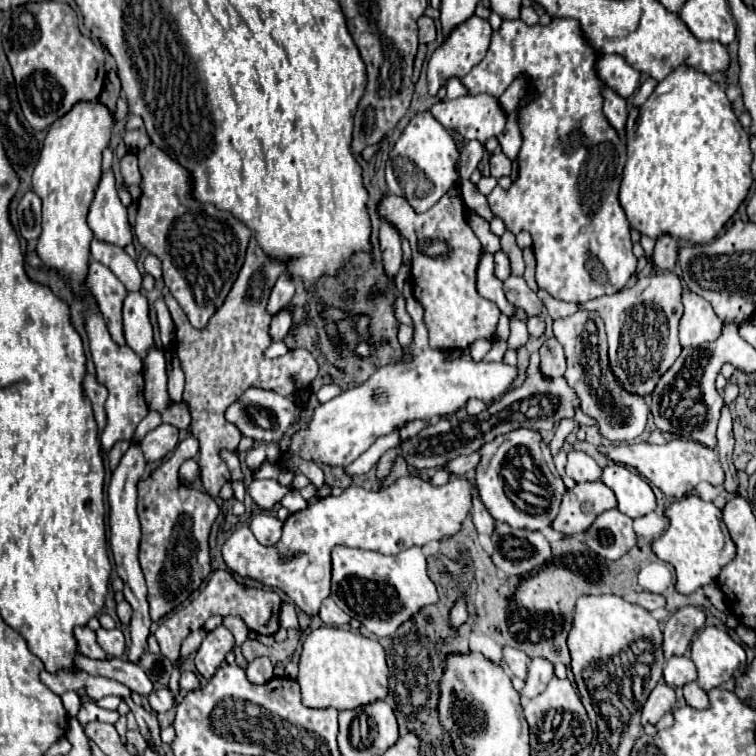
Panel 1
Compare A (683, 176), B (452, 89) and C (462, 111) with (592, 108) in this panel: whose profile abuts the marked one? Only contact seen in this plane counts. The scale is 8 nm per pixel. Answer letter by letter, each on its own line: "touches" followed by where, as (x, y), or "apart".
A: touches (620, 185)
B: touches (463, 85)
C: touches (483, 93)

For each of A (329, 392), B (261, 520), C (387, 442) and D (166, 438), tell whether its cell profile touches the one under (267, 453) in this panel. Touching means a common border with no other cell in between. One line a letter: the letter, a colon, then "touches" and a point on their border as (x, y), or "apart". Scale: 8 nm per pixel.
A: touches (331, 398)
B: apart
C: touches (370, 446)
D: apart

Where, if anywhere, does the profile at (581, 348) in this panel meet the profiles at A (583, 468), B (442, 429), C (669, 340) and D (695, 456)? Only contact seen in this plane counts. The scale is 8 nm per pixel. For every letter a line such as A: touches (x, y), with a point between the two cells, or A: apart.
A: apart
B: touches (572, 390)
C: touches (607, 343)
D: touches (622, 441)

